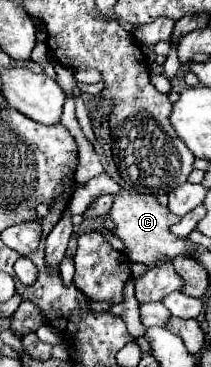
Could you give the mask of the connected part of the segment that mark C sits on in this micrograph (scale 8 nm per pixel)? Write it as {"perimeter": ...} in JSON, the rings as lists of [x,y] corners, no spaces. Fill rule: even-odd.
{"perimeter":[[[121,190],[119,194],[115,194],[111,214],[113,214],[111,218],[115,224],[113,234],[125,244],[127,256],[133,262],[159,264],[163,260],[171,260],[173,256],[189,256],[189,246],[185,244],[185,240],[177,238],[169,232],[169,226],[175,224],[173,222],[175,214],[169,212],[167,206],[161,206],[155,196]]]}

